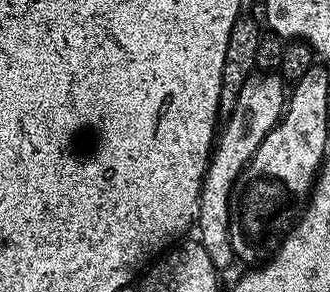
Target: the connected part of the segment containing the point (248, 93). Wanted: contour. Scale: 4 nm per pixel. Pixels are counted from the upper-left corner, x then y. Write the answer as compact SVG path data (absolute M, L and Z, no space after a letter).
M252 74L246 79L239 91L233 113L225 119L224 129L220 130L208 161L206 175L203 176L202 190L199 192L199 207L196 213L197 239L205 247L215 269L225 271L235 261L232 245L229 243L229 195L233 183L240 177L241 171L256 154L261 142L282 117L286 108L287 87L279 74Z

